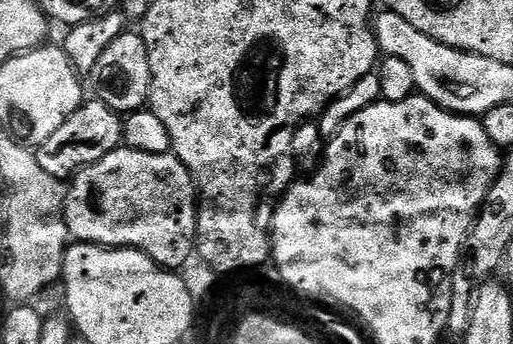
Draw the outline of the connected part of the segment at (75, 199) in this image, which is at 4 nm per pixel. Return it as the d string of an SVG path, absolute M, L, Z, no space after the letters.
M127 145L116 147L101 159L95 159L93 163L80 168L71 176L64 201L64 220L73 240L145 251L154 262L169 269L180 269L194 255L194 248L198 243L197 214L196 181L189 173L188 166L176 154L167 151L152 153Z

